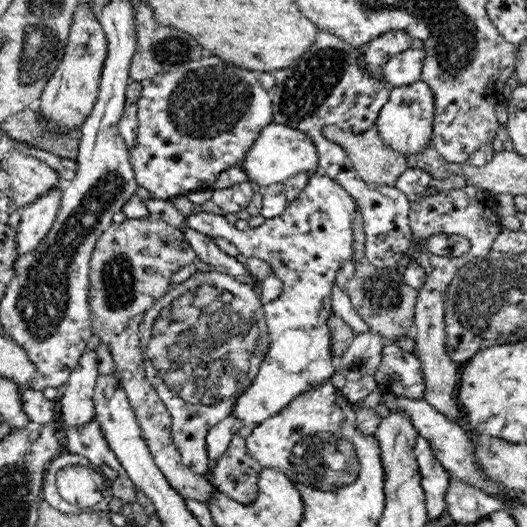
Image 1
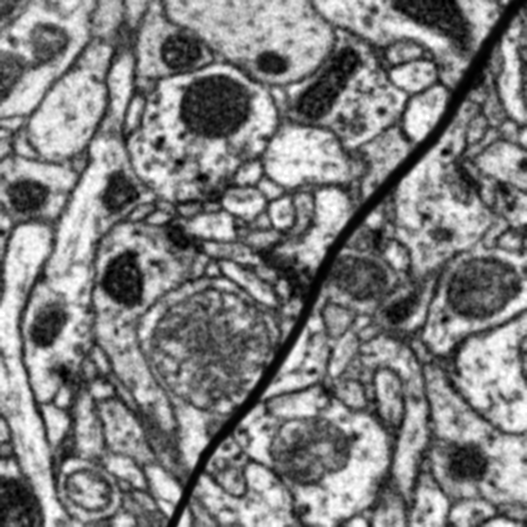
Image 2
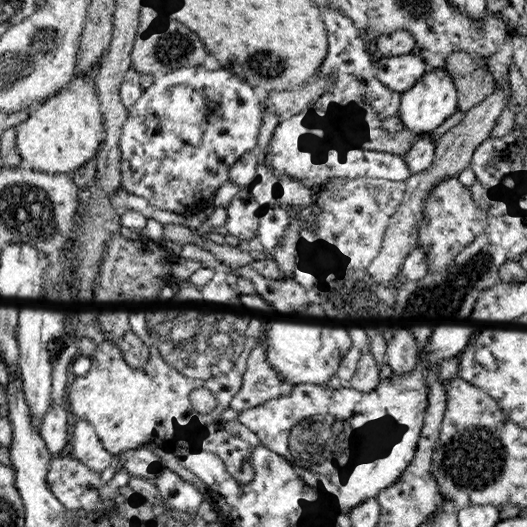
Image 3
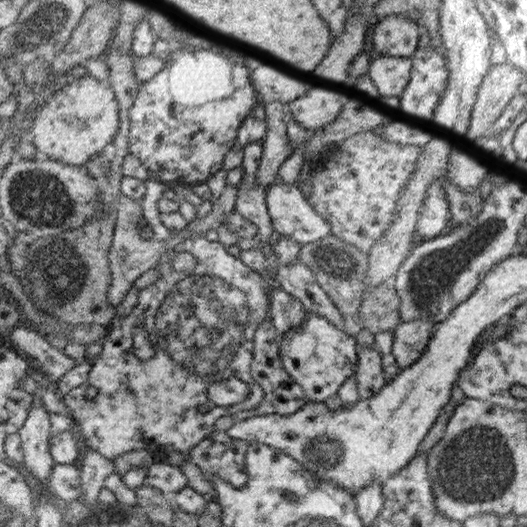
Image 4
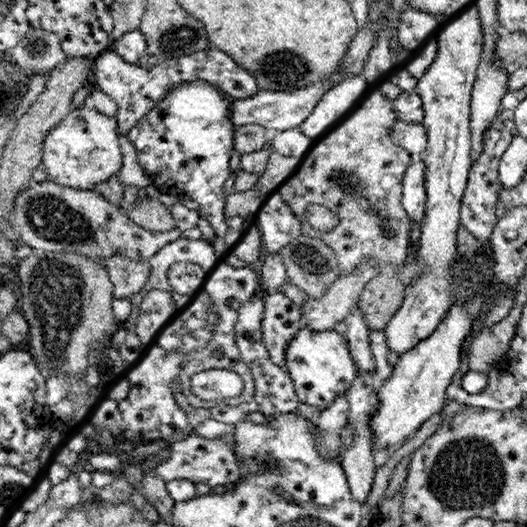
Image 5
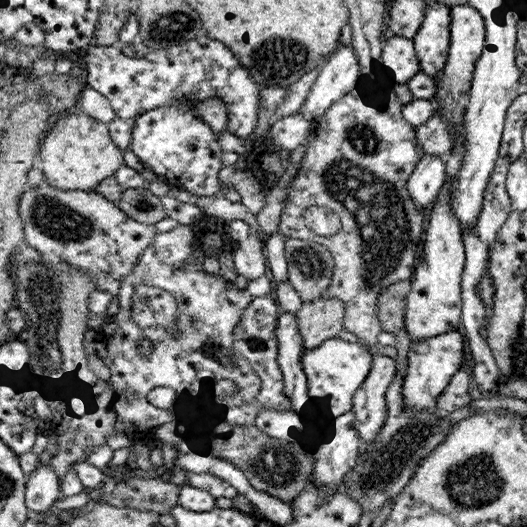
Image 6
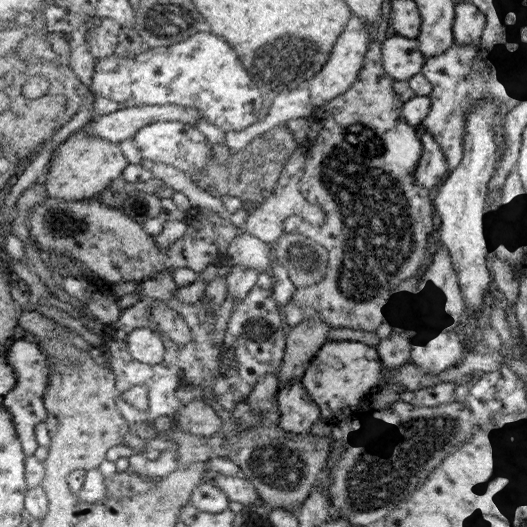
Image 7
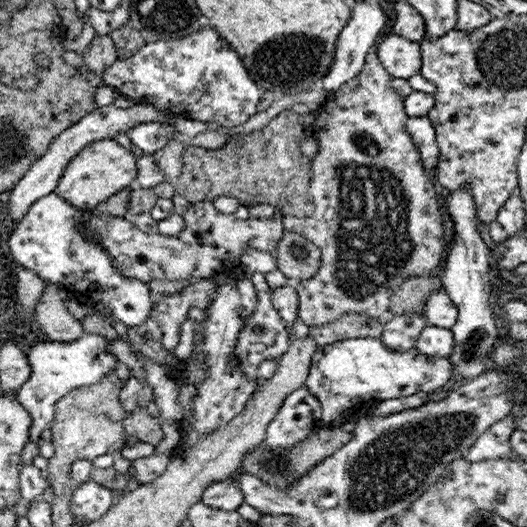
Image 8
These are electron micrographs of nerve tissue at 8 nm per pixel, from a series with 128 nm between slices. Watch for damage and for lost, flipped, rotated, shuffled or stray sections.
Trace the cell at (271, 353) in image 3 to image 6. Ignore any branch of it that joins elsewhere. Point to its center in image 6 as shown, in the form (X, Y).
(335, 370)

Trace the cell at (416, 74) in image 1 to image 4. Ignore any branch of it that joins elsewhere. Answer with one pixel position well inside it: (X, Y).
(392, 76)

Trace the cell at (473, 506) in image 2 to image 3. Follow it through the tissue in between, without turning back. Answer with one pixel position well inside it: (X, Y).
(473, 521)

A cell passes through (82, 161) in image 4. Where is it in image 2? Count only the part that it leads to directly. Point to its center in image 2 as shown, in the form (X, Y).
(72, 114)

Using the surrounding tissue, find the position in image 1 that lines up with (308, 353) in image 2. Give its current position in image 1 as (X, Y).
(321, 362)

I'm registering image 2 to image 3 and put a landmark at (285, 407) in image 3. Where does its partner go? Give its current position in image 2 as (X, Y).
(271, 414)

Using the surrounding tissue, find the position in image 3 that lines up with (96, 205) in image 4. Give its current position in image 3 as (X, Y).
(92, 227)

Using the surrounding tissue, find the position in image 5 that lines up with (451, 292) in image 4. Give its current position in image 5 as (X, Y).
(438, 299)

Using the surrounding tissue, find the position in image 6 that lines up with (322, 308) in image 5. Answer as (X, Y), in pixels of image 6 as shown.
(331, 316)

